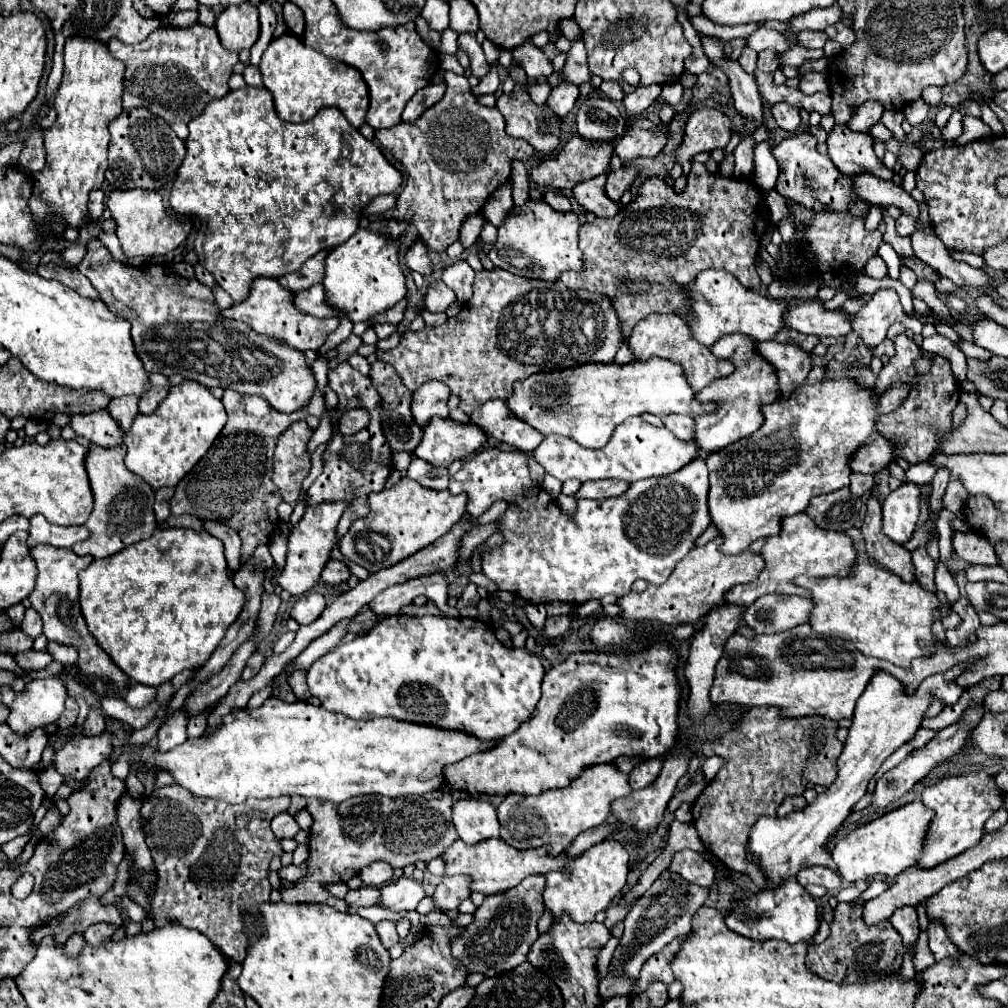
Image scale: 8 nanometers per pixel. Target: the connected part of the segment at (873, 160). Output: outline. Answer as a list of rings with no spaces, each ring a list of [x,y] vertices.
[[[835,125],[827,135],[827,155],[843,175],[873,173],[881,179],[891,179],[893,171],[883,167],[873,151],[869,133],[851,131],[847,125]]]

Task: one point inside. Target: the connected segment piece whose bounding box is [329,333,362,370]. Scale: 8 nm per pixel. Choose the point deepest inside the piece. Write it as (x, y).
(347, 348)

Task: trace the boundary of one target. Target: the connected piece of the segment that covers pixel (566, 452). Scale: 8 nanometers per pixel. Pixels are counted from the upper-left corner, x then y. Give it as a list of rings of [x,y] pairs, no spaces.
[[[631,417],[615,429],[615,435],[611,435],[609,443],[601,449],[585,449],[579,447],[579,443],[575,443],[573,439],[554,434],[543,439],[543,443],[533,451],[533,457],[549,475],[557,477],[559,481],[623,479],[625,483],[633,483],[639,479],[663,477],[679,471],[697,457],[697,447],[693,443],[677,439],[665,427],[655,427],[641,417]]]

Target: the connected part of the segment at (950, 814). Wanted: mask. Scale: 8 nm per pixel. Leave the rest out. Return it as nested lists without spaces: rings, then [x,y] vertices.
[[[985,771],[945,777],[939,783],[925,787],[921,801],[925,807],[935,811],[931,827],[927,829],[927,839],[923,841],[923,855],[915,863],[915,867],[921,869],[937,867],[939,863],[975,847],[983,837],[985,821],[1003,805],[1003,797],[995,787],[993,777],[989,777]]]

